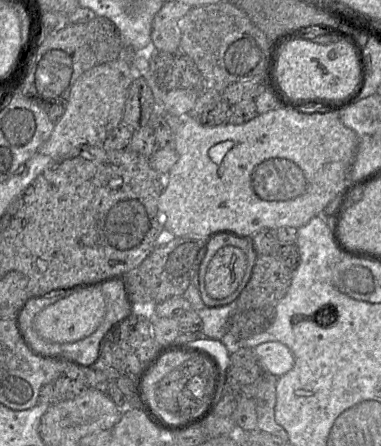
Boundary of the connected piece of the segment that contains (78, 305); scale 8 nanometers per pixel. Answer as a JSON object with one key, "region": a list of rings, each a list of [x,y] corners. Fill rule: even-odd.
{"region":[[[101,289],[77,292],[44,308],[34,320],[34,339],[41,344],[72,343],[94,333],[106,314],[106,303]]]}

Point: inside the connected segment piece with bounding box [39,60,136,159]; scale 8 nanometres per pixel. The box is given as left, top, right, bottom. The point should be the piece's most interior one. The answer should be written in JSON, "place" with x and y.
{"place":[95,105]}

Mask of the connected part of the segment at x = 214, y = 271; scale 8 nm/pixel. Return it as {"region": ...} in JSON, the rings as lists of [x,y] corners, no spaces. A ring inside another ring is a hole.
{"region":[[[235,246],[220,248],[210,260],[205,274],[205,289],[208,296],[219,300],[212,307],[226,306],[242,292],[237,289],[247,268],[247,256]],[[222,299],[229,300],[221,302]]]}

